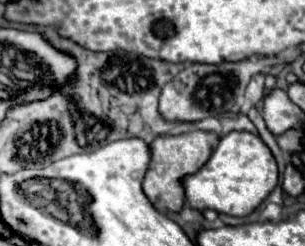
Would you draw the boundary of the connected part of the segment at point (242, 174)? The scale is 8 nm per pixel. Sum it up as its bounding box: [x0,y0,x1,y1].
[181,132,279,216]

